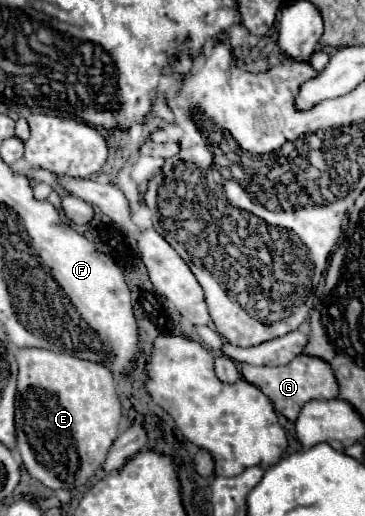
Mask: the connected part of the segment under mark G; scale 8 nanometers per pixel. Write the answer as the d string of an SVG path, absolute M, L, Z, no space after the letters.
M298 355L288 365L282 367L254 367L254 365L242 365L242 377L256 385L290 421L296 421L300 409L304 403L312 399L336 399L338 395L338 383L334 379L334 371L330 371L330 365L324 359L310 357L310 355Z

